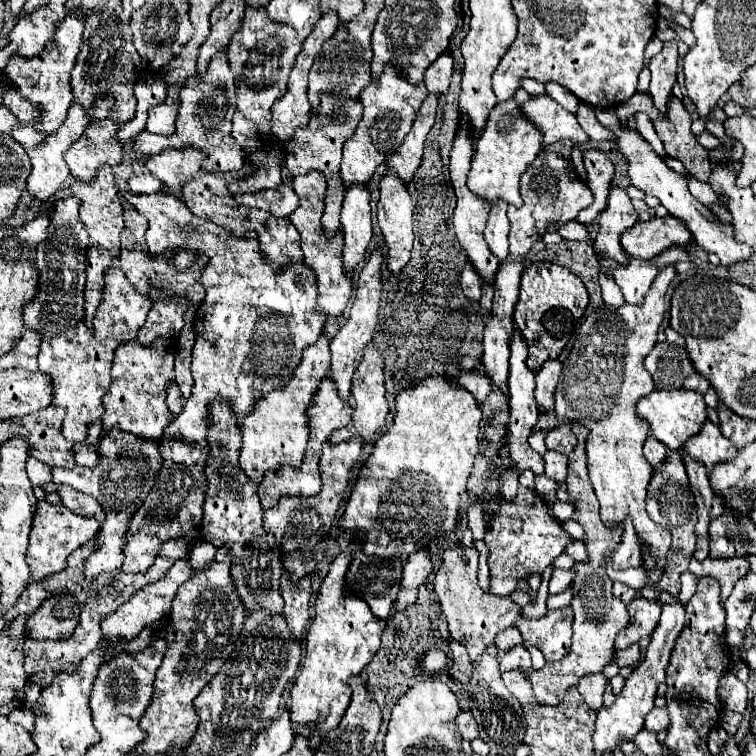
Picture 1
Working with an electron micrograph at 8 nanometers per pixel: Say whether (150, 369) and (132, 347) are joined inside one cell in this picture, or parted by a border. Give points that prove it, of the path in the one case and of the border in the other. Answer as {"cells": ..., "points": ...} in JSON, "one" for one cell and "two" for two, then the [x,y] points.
{"cells":"one","points":[[143,357]]}

